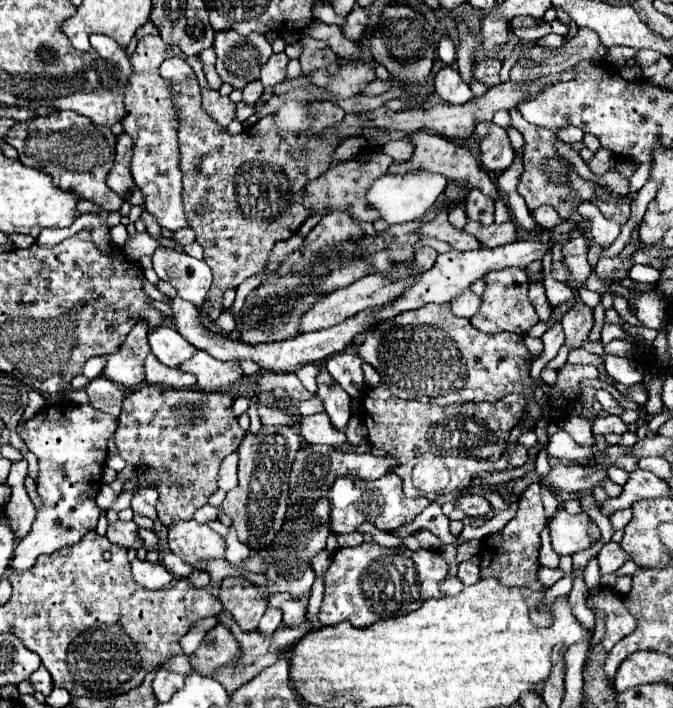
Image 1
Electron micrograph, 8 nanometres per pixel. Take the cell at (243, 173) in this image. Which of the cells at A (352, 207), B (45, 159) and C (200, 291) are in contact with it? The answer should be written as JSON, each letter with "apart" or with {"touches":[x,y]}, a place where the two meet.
{"A":{"touches":[305,186]},"B":"apart","C":{"touches":[212,279]}}

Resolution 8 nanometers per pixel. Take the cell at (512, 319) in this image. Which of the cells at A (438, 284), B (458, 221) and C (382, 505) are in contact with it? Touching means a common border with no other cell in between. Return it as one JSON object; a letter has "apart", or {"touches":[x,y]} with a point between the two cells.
{"A":{"touches":[501,269]},"B":"apart","C":"apart"}

